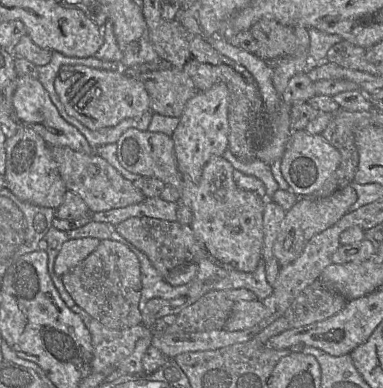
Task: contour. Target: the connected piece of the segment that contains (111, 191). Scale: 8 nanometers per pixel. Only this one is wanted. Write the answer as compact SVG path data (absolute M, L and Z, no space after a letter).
M50 146L50 153L59 169L66 189L79 195L91 213L127 207L141 203L146 199L131 181L125 179L96 152L86 154L65 146Z

